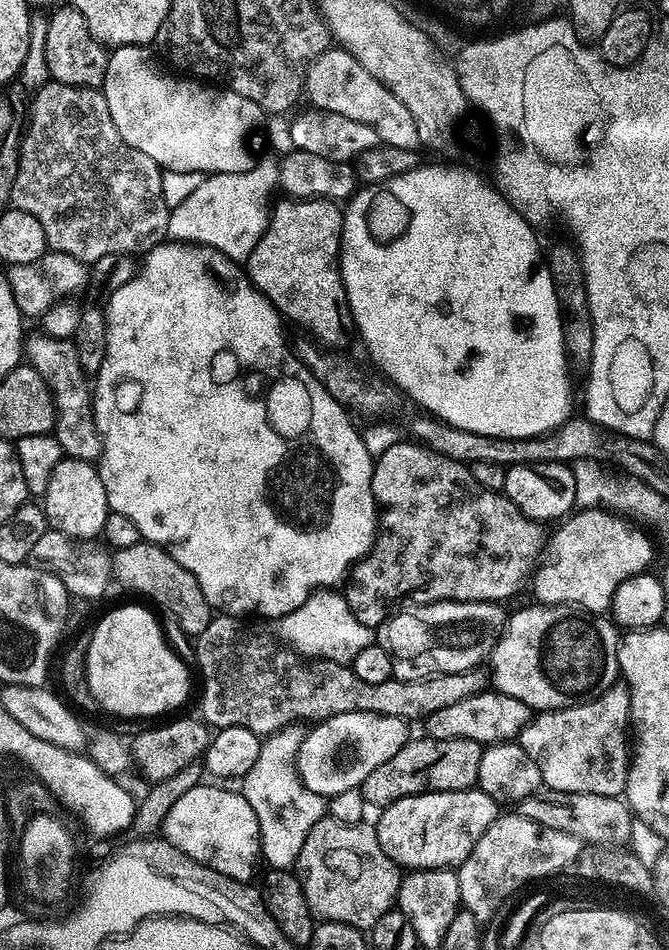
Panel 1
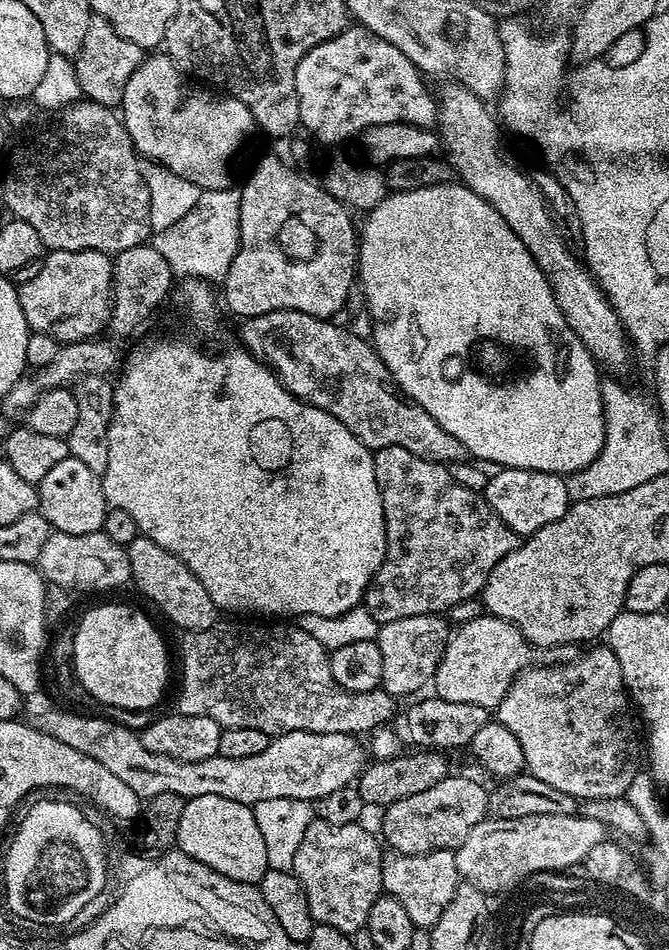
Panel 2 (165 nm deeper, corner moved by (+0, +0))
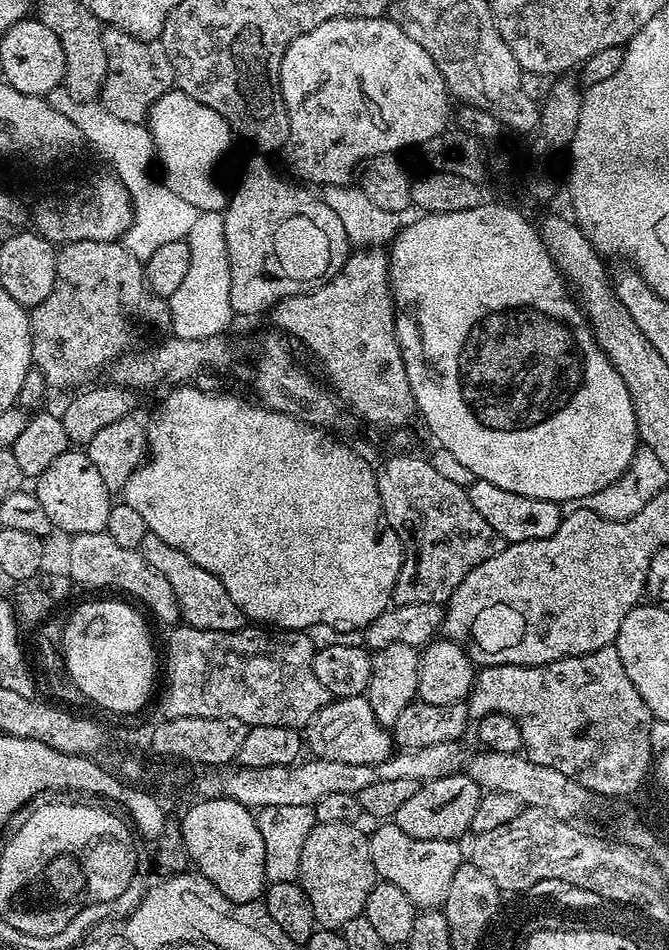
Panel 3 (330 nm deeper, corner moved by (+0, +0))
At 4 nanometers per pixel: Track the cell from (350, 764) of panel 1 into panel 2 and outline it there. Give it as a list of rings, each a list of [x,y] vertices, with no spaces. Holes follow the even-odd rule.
[[[52,708],[49,712],[40,712],[34,719],[34,727],[42,734],[50,734],[50,738],[58,738],[58,742],[78,750],[78,754],[86,754],[86,758],[94,758],[101,766],[106,766],[110,774],[115,774],[120,781],[126,782],[130,790],[141,798],[149,798],[158,794],[178,794],[184,800],[202,798],[202,794],[218,794],[218,798],[230,798],[230,802],[242,802],[254,806],[267,800],[303,800],[315,802],[326,798],[333,790],[349,787],[366,767],[366,748],[359,744],[353,734],[314,734],[313,732],[287,732],[269,739],[266,750],[254,754],[250,758],[226,758],[222,755],[202,758],[198,762],[182,762],[178,758],[166,758],[166,754],[154,754],[154,750],[146,750],[142,746],[139,735],[131,732],[124,724],[115,724],[112,720],[103,720],[100,716],[83,716],[80,712],[63,712],[60,708]]]

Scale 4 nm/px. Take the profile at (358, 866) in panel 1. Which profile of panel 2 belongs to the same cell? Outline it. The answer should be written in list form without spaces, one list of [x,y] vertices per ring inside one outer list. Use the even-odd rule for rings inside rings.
[[[314,818],[306,826],[306,838],[294,854],[292,872],[298,878],[317,924],[334,926],[349,934],[361,931],[368,923],[370,906],[384,892],[382,862],[386,855],[381,841],[363,828],[363,823],[330,826]]]

